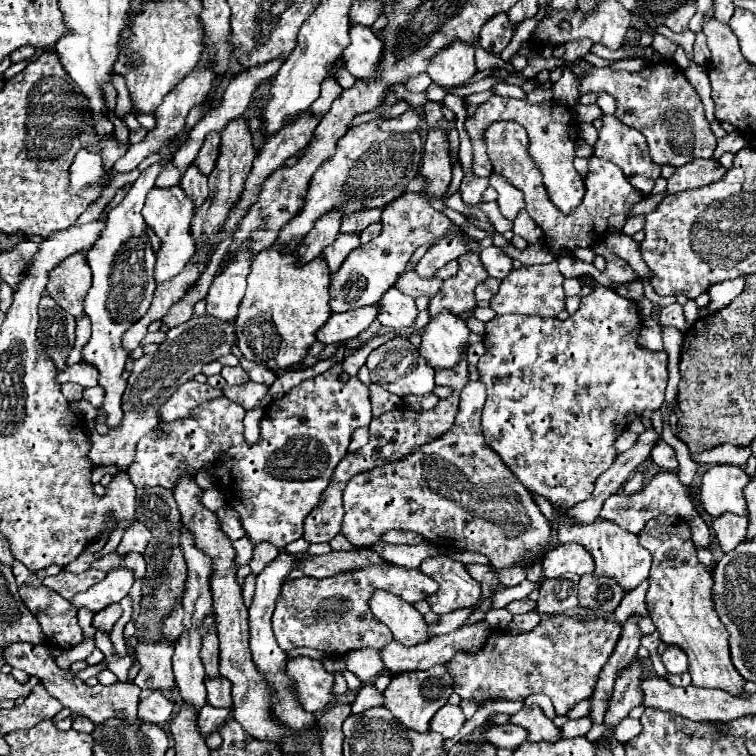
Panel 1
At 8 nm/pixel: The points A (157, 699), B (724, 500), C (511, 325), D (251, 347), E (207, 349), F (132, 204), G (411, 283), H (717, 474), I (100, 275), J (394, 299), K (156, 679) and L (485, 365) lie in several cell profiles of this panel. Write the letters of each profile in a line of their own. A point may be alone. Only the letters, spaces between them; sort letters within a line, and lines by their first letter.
A
B H
C L
D
E
F I
G
J
K

